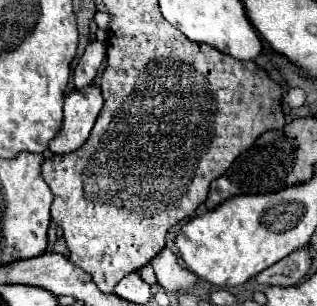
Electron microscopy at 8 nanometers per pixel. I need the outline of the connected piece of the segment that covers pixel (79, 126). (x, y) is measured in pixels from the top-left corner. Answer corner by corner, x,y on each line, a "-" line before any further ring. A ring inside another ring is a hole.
94,84
68,94
64,104
64,126
60,134
50,142
50,150
54,154
68,154
78,150
88,140
102,104
102,92

